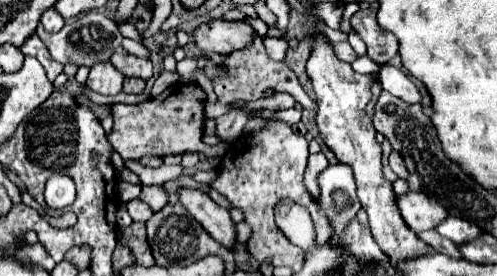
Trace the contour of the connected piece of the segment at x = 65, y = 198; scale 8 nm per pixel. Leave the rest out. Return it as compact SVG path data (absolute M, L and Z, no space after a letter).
M52 175L46 181L44 197L52 209L68 209L76 199L76 183L68 175Z

